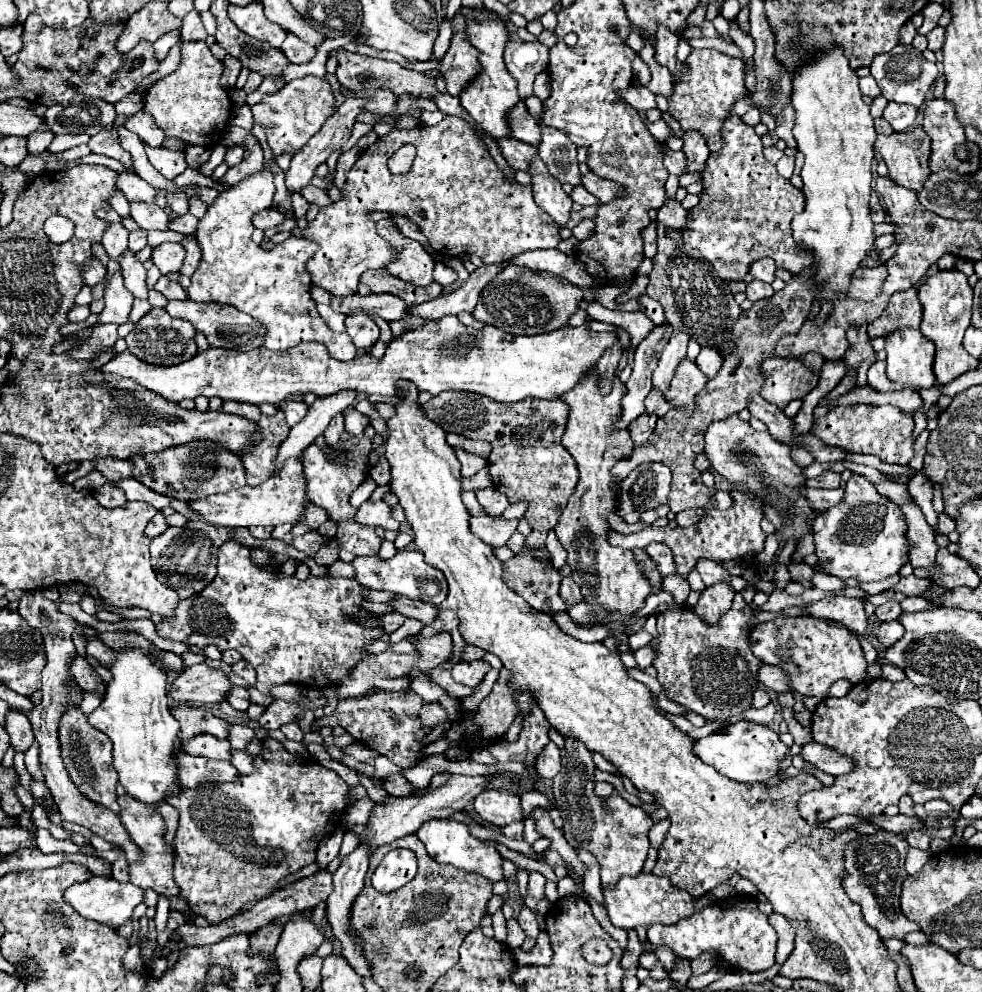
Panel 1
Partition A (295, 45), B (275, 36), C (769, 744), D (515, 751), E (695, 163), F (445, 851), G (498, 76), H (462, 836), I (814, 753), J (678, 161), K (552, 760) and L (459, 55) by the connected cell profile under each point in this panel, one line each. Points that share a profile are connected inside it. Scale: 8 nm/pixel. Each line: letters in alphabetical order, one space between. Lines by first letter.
A
B
C
D
E
F H
G
I
J
K
L

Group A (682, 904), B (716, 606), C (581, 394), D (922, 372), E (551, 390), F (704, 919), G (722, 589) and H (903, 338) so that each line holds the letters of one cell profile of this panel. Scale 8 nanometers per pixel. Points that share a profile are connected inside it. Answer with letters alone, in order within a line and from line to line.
A
B G
C
D H
E
F

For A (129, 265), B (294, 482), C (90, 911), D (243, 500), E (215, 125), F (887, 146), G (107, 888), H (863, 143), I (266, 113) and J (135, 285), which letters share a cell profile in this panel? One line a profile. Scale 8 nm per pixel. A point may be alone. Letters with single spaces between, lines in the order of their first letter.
A J
B D
C G
E
F
H
I

